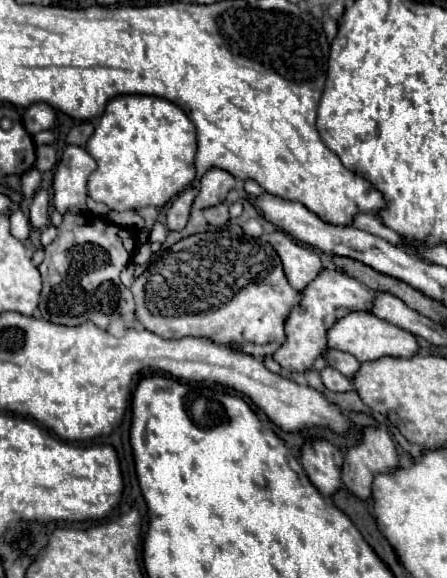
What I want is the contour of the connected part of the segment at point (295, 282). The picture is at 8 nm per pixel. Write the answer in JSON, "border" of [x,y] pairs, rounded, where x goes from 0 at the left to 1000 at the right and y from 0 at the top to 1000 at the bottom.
{"border":[[[631,398],[609,401],[604,422],[622,436],[631,460],[635,460],[640,484],[649,488],[649,495],[658,502],[676,502],[720,467],[720,453],[711,446],[711,439],[698,429],[662,419],[640,401],[631,401]]]}

